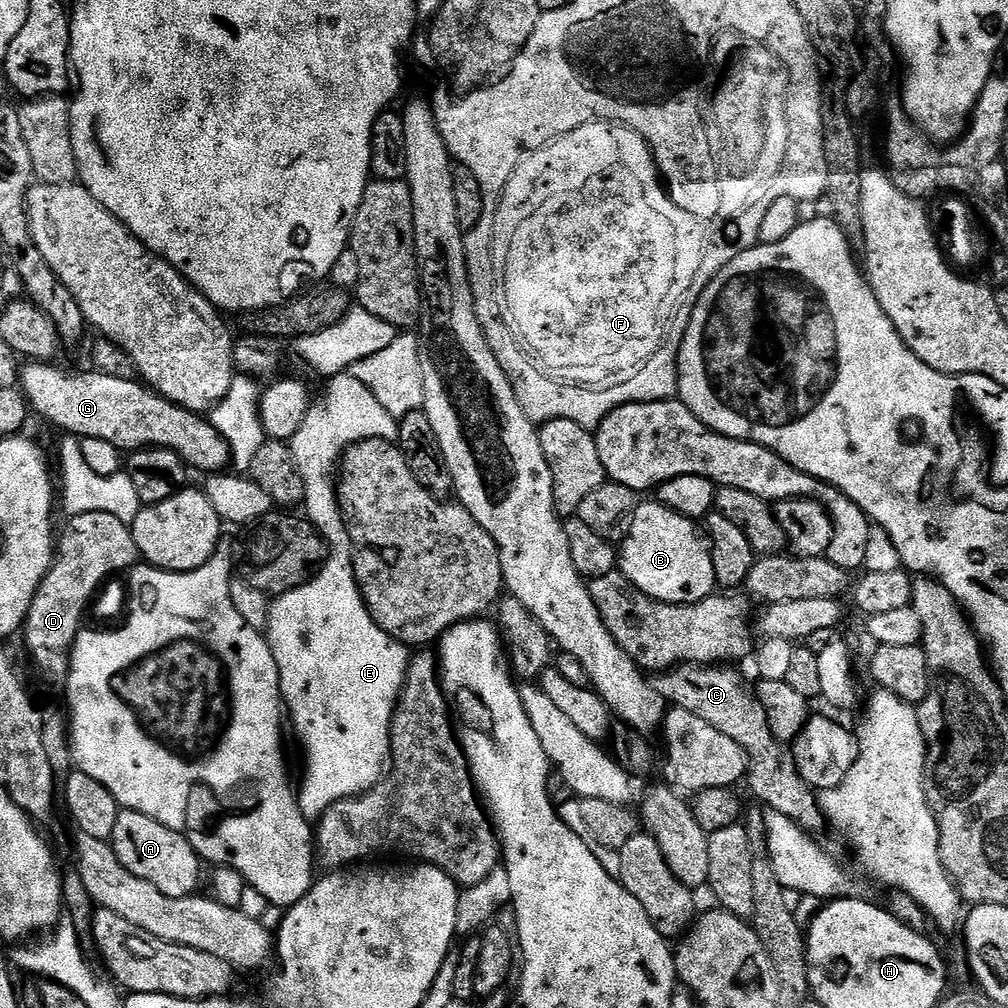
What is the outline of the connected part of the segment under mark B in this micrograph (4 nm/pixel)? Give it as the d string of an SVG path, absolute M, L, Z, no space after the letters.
M642 502L638 510L632 515L632 525L628 527L628 534L624 537L618 548L618 568L624 577L642 594L646 594L655 600L661 600L663 604L696 604L700 600L713 595L717 591L714 562L711 561L709 541L700 537L697 521L688 520L682 514L670 510L665 504L659 502Z

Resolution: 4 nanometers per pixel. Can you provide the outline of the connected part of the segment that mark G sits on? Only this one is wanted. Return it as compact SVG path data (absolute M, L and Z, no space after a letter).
M28 362L23 365L22 371L18 377L19 387L22 389L25 396L27 396L31 411L36 412L44 420L49 420L56 428L61 428L61 433L74 436L77 438L86 439L102 439L104 442L110 442L111 446L123 450L125 453L131 454L133 452L139 452L140 449L148 448L167 448L173 451L174 454L181 457L185 464L188 465L189 469L196 470L196 468L201 468L204 474L220 474L225 471L224 468L233 463L234 448L230 443L229 437L225 435L223 431L220 432L215 428L214 425L208 421L201 413L191 412L186 410L182 406L177 404L172 404L167 400L166 397L158 395L152 388L149 388L147 384L141 382L139 379L127 380L126 378L110 378L110 374L102 374L95 370L87 370L88 372L67 372L64 368L55 368L57 365L52 362Z

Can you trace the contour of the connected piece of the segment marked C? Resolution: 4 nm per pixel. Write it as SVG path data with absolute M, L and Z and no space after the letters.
M682 664L679 668L665 670L655 677L654 687L656 692L671 707L690 710L690 714L698 714L705 722L710 722L714 730L722 730L726 738L734 738L738 746L748 756L748 775L746 784L752 787L752 792L771 811L786 814L805 830L825 827L826 817L820 810L820 801L817 793L808 787L808 783L798 774L798 766L792 757L791 747L772 733L772 723L768 721L767 710L760 705L760 701L753 689L735 672L732 666L705 666L703 664Z

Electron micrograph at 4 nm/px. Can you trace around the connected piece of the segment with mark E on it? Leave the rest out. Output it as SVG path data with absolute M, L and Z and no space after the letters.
M336 532L336 545L330 549L324 567L301 588L275 597L266 629L268 645L278 662L280 690L290 713L290 724L296 727L308 759L298 795L300 809L309 818L320 818L338 801L361 796L380 783L390 760L392 717L408 676L409 649L372 617L356 580L352 552L350 534Z

